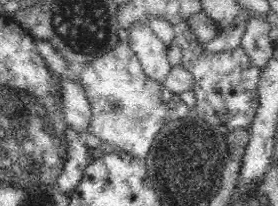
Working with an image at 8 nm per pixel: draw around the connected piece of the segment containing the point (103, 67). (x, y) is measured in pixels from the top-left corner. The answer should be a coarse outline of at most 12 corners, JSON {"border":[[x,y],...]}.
{"border":[[129,43],[80,66],[89,131],[145,159],[172,115]]}

